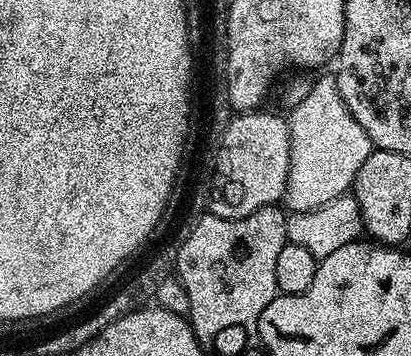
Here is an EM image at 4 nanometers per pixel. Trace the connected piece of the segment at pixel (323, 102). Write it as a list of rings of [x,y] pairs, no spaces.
[[[333,74],[315,79],[309,93],[291,108],[289,127],[289,169],[283,204],[289,212],[315,210],[347,194],[360,167],[374,148],[339,95]]]

